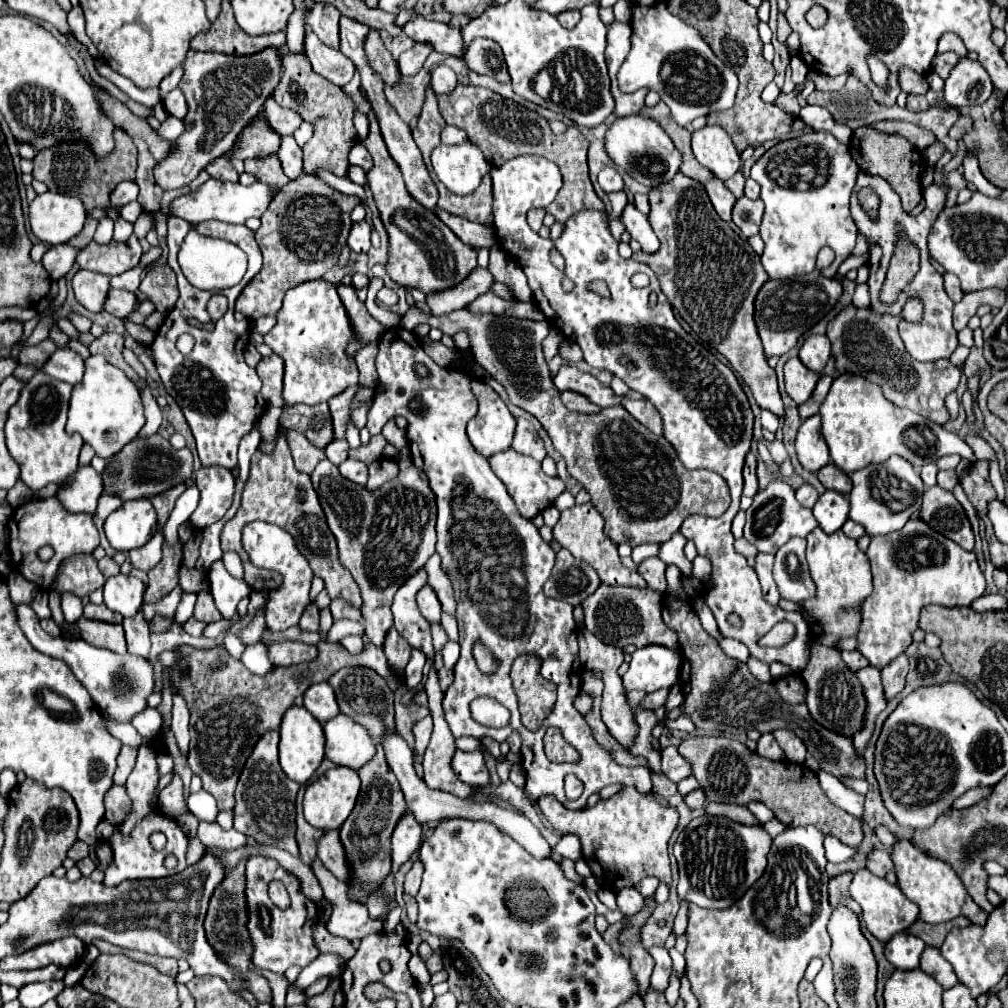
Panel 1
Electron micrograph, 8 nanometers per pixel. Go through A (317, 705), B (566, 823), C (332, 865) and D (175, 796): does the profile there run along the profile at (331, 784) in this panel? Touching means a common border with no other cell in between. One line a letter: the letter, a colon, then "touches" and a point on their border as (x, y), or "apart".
A: apart
B: apart
C: touches (331, 830)
D: apart

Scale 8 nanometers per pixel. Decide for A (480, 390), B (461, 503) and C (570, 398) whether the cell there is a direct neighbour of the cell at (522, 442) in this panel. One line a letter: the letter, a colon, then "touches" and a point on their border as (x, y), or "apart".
A: touches (513, 433)
B: apart
C: apart

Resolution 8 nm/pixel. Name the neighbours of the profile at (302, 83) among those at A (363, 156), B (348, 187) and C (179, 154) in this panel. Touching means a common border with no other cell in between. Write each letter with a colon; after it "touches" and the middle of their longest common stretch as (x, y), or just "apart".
A: touches (349, 151)
B: touches (330, 173)
C: touches (281, 75)

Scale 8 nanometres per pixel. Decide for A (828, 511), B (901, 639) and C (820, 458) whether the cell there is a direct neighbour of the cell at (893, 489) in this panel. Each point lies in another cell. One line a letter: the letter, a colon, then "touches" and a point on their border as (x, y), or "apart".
A: touches (849, 506)
B: touches (892, 532)
C: apart

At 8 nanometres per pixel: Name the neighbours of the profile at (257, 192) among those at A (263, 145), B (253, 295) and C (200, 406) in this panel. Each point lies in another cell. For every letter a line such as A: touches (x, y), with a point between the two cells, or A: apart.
A: apart
B: touches (266, 208)
C: touches (182, 219)

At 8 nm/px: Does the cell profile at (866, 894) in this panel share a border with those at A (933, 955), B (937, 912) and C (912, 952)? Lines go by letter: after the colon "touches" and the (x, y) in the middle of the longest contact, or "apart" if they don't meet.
A: apart
B: touches (909, 899)
C: touches (896, 933)

